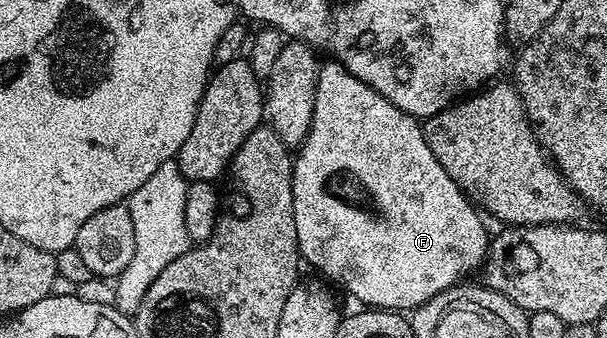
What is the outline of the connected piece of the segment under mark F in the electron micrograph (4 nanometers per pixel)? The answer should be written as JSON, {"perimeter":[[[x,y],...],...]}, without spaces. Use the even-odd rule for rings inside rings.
{"perimeter":[[[336,60],[322,65],[317,71],[317,91],[315,92],[315,112],[313,113],[313,126],[305,141],[301,143],[295,154],[293,164],[293,199],[295,200],[295,228],[297,229],[297,248],[302,259],[305,258],[318,270],[316,272],[322,279],[330,283],[338,282],[353,298],[361,301],[365,308],[391,310],[394,312],[412,312],[425,302],[430,302],[444,290],[458,285],[472,270],[480,271],[491,249],[491,234],[485,231],[486,219],[479,213],[468,194],[458,186],[447,172],[443,172],[443,164],[435,160],[435,152],[425,139],[422,123],[412,118],[391,104],[363,80],[345,70],[345,67]]]}

